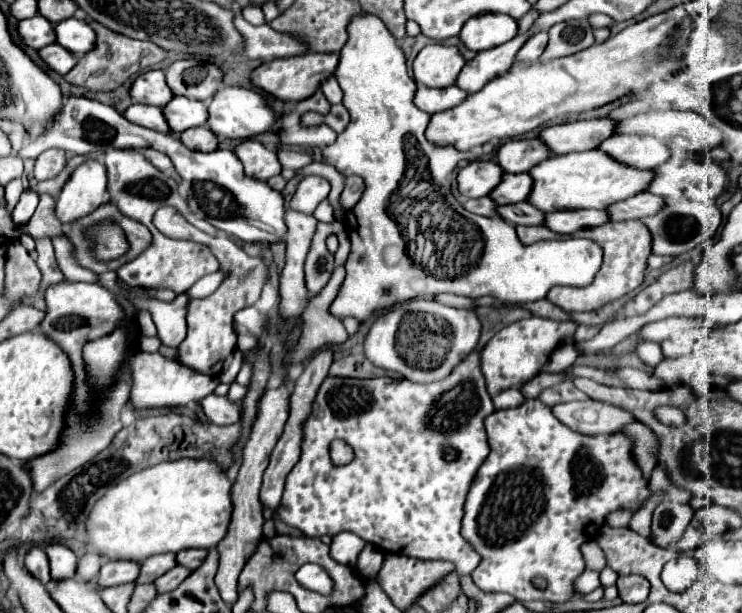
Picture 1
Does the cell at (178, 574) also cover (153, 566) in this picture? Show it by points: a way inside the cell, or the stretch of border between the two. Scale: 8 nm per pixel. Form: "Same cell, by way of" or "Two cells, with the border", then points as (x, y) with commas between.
Two cells, with the border (154, 582), (178, 565)

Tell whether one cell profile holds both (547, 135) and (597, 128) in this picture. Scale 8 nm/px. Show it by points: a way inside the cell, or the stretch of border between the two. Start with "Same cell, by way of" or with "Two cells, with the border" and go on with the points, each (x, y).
Same cell, by way of (572, 133)

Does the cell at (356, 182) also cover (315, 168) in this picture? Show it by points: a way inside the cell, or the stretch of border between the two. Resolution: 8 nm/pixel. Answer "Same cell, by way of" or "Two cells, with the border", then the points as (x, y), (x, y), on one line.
Two cells, with the border (345, 212), (340, 207), (339, 198), (342, 194), (342, 191), (344, 190), (346, 176)

